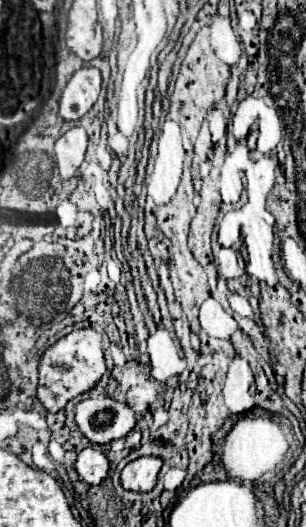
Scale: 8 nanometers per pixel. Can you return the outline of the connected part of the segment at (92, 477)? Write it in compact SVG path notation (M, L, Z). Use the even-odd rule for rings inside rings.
M95 447L83 449L77 455L75 467L77 467L79 479L89 483L89 485L99 485L107 477L107 473L109 473L107 457L99 449L95 449Z

